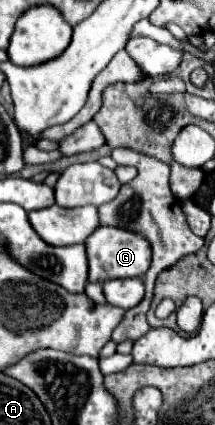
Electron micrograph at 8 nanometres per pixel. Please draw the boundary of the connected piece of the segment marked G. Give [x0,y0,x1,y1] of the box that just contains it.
[86,226,152,282]

